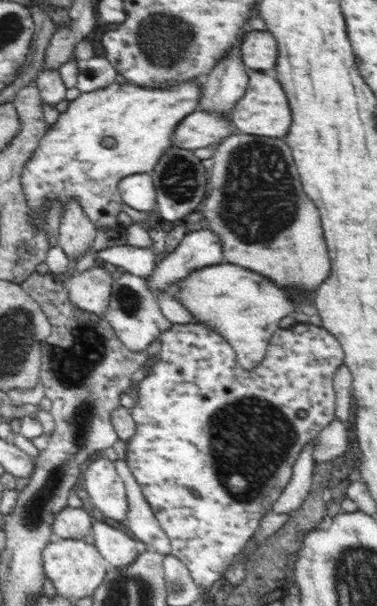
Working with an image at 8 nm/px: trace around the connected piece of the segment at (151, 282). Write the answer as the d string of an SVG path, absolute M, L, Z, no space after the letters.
M201 229L189 232L179 242L171 253L162 255L154 265L153 273L144 282L146 286L155 294L155 291L170 291L175 283L185 279L189 273L203 269L211 265L224 263L222 257L222 243L218 235L210 229Z

